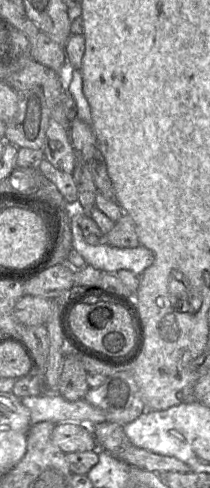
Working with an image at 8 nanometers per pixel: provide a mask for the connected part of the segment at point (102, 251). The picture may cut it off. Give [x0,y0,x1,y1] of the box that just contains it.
[70,214,154,275]

